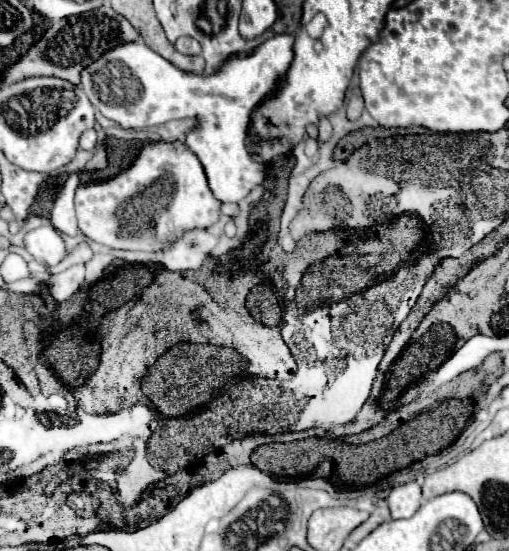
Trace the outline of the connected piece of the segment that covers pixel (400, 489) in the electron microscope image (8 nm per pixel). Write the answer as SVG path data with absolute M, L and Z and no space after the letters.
M416 481L398 485L398 487L394 487L390 491L386 501L390 505L392 519L412 517L420 509L420 505L422 505L422 487Z

